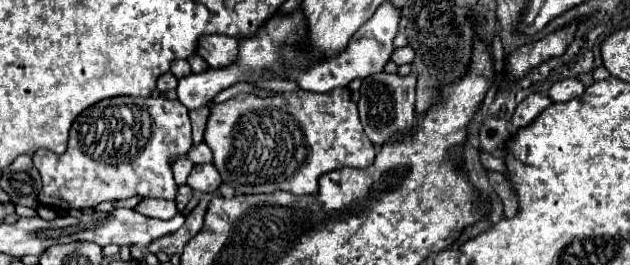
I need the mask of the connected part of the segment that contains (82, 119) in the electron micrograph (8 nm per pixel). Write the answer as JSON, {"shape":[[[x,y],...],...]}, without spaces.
{"shape":[[[111,97],[87,107],[71,125],[69,147],[65,153],[55,155],[51,151],[39,149],[33,155],[33,163],[41,173],[43,189],[39,201],[49,209],[95,209],[101,201],[127,199],[127,197],[151,197],[151,199],[175,199],[177,183],[171,173],[171,159],[187,155],[191,149],[191,121],[189,111],[181,101],[169,101],[165,97]]]}

